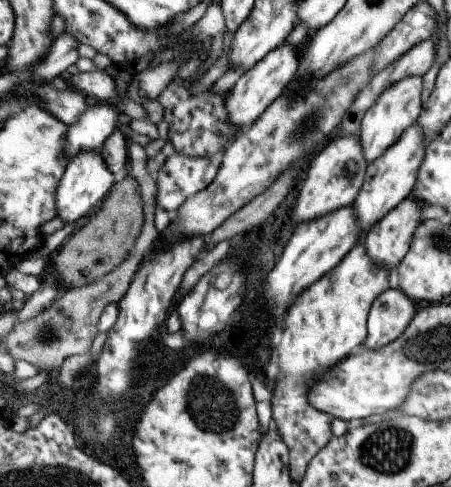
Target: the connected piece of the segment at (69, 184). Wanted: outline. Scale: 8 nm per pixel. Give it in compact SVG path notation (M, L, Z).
M92 149L86 153L80 153L68 163L57 194L59 218L67 223L76 222L86 214L99 209L120 178L110 170L101 152L102 149Z

